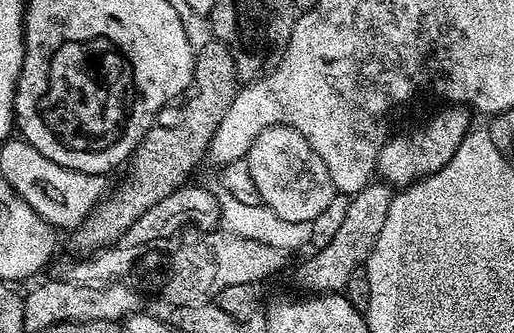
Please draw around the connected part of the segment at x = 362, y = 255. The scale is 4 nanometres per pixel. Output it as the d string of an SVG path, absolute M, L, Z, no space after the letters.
M381 179L371 181L361 191L353 194L348 203L348 211L344 214L344 224L336 230L332 243L323 249L314 249L311 257L299 267L299 287L307 289L310 295L342 293L348 279L352 279L352 275L365 266L368 255L372 255L372 247L376 247L376 239L384 228L384 219L394 195L395 190Z

